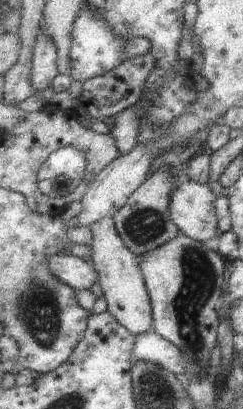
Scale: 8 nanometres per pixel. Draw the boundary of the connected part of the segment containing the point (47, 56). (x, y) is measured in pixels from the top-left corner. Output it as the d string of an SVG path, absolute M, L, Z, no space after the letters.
M42 30L38 41L36 41L33 61L32 61L32 73L30 73L30 81L34 85L34 89L38 93L42 93L45 89L48 89L54 81L58 73L58 51L56 51L56 43L54 39Z

